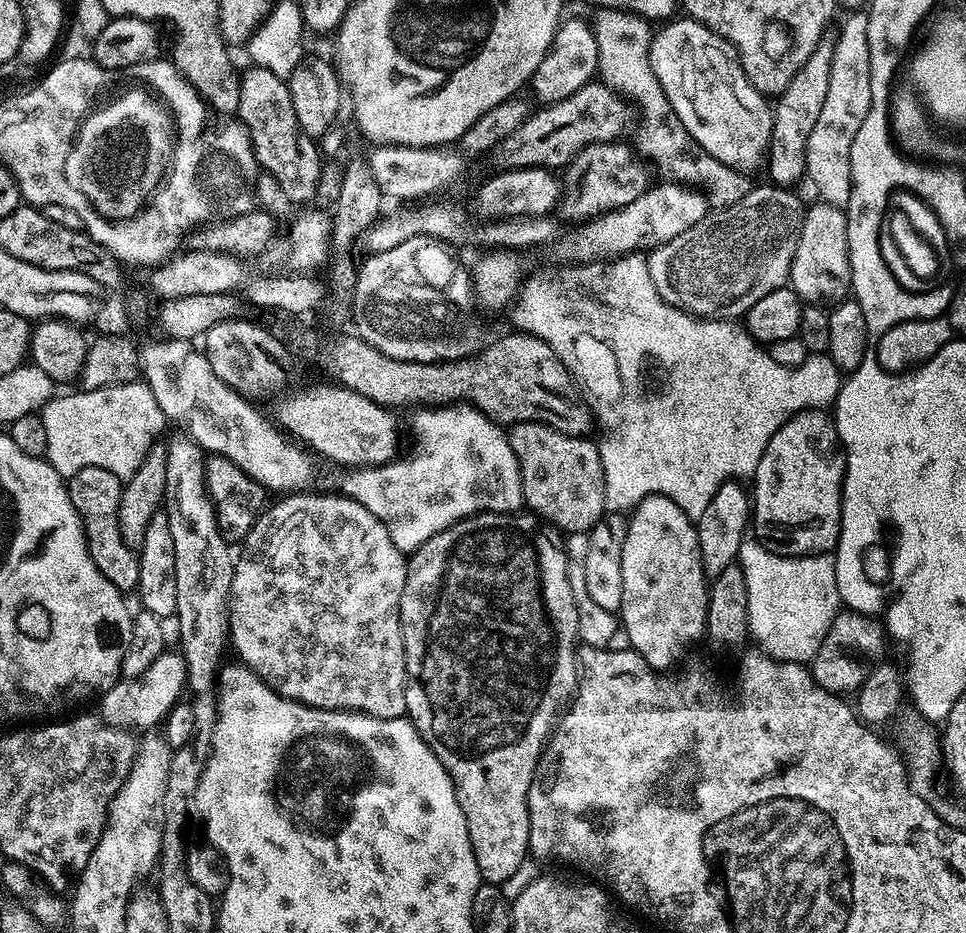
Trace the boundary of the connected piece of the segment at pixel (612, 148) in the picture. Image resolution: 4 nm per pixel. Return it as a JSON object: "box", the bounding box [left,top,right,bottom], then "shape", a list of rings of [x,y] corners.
{"box":[558,142,649,222],"shape":[[[620,142],[591,144],[583,148],[571,164],[567,165],[563,173],[565,176],[562,176],[562,195],[558,205],[559,215],[565,221],[586,222],[602,212],[625,208],[630,206],[630,202],[634,202],[634,198],[642,198],[642,194],[648,191],[649,165],[639,155],[634,154],[631,147],[623,148],[622,145]]]}

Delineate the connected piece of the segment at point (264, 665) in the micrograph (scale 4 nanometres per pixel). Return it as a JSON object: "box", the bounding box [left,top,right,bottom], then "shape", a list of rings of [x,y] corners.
{"box":[228,490,408,718],"shape":[[[313,490],[303,494],[288,494],[276,505],[265,507],[256,524],[244,537],[232,565],[232,581],[228,587],[228,635],[231,647],[236,647],[239,659],[254,675],[265,680],[279,696],[309,704],[312,708],[334,708],[365,712],[378,718],[398,718],[406,713],[406,670],[404,669],[404,635],[400,625],[402,590],[406,586],[408,561],[405,553],[394,546],[386,526],[358,502],[343,494],[319,496]]]}

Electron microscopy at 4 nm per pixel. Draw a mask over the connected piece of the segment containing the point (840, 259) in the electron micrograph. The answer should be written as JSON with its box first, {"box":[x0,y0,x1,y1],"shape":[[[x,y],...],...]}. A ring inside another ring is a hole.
{"box":[790,202,852,306],"shape":[[[823,202],[815,203],[804,208],[798,246],[792,259],[790,286],[800,295],[801,301],[832,306],[845,299],[852,286],[848,261],[848,217],[843,208]]]}

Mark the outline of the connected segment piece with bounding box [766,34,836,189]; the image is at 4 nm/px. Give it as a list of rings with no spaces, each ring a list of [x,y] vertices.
[[[825,34],[820,37],[818,46],[810,54],[810,58],[790,78],[790,86],[779,93],[772,113],[772,133],[766,153],[766,168],[773,185],[791,189],[805,179],[806,142],[810,138],[810,130],[814,130],[814,122],[818,122],[818,114],[822,114],[822,102],[826,102],[826,89],[830,87],[830,62],[834,58],[835,39]]]

